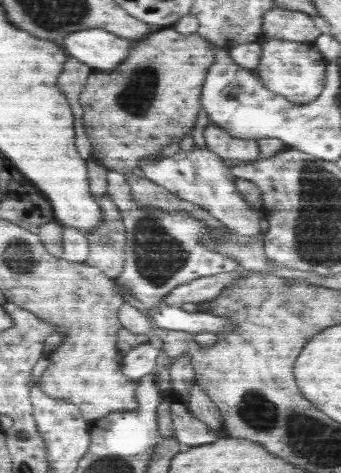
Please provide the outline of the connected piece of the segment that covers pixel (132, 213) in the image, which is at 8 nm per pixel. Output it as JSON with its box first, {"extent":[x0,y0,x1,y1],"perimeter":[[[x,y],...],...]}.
{"extent":[105,169,240,309],"perimeter":[[[108,169],[107,181],[105,196],[115,202],[126,229],[126,258],[118,279],[127,285],[133,297],[145,307],[151,309],[163,305],[161,301],[169,295],[169,291],[183,283],[239,269],[240,262],[235,258],[212,250],[202,242],[210,231],[202,221],[185,212],[166,212],[156,207],[136,204],[123,173]]]}

